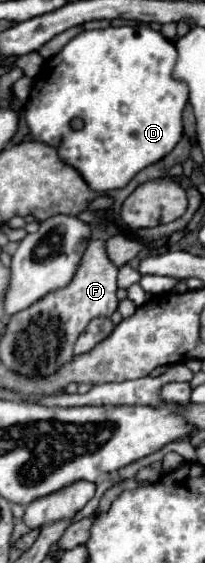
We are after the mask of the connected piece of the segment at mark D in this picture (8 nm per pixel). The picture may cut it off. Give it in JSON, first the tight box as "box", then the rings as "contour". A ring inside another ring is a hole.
{"box":[23,24,189,192],"contour":[[[149,24],[79,32],[59,54],[45,60],[41,72],[35,76],[31,96],[23,108],[33,140],[57,148],[63,162],[77,168],[93,190],[107,192],[123,188],[139,170],[165,158],[183,138],[181,114],[189,100],[189,88],[183,80],[173,78],[175,62],[175,44],[161,32],[155,32]],[[73,118],[85,122],[83,130],[69,128]]]}

